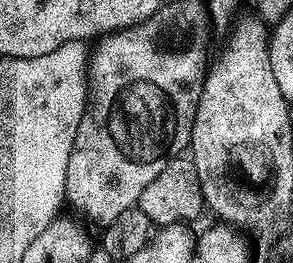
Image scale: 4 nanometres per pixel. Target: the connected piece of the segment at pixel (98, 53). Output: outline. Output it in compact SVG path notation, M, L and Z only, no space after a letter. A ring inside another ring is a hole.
M150 16L134 27L125 27L119 30L119 40L110 40L107 35L104 35L94 45L96 48L93 48L93 55L86 65L86 87L89 89L90 106L84 107L83 115L80 116L79 125L75 131L75 141L69 154L69 166L65 170L65 190L67 191L65 198L69 204L71 202L77 209L85 212L89 219L96 220L99 226L111 224L113 218L117 218L117 214L125 214L125 210L136 207L145 186L149 186L149 182L153 182L153 178L157 178L157 174L161 174L161 170L165 170L165 166L169 166L171 161L165 148L161 150L155 148L151 152L151 148L145 144L143 148L139 146L137 150L139 166L129 164L115 150L113 142L103 142L103 136L87 136L87 134L97 134L105 116L107 96L113 96L115 90L123 86L123 78L127 82L127 80L145 76L151 80L159 80L159 84L167 84L167 86L173 84L173 106L179 106L179 110L177 110L177 120L171 120L171 122L183 122L184 141L175 140L177 154L173 154L173 160L180 159L184 155L181 146L189 146L191 142L193 118L195 107L199 104L199 96L195 90L183 90L183 86L187 88L191 80L204 78L201 74L191 74L191 70L195 70L195 60L199 60L199 54L197 58L193 56L193 62L189 62L189 66L185 66L187 56L181 56L177 48L163 46L163 52L166 52L167 56L147 56L147 48L143 48L143 56L139 56L139 48L135 48L139 40L143 40L143 44L149 44L149 46L163 46L163 20L155 20Z

